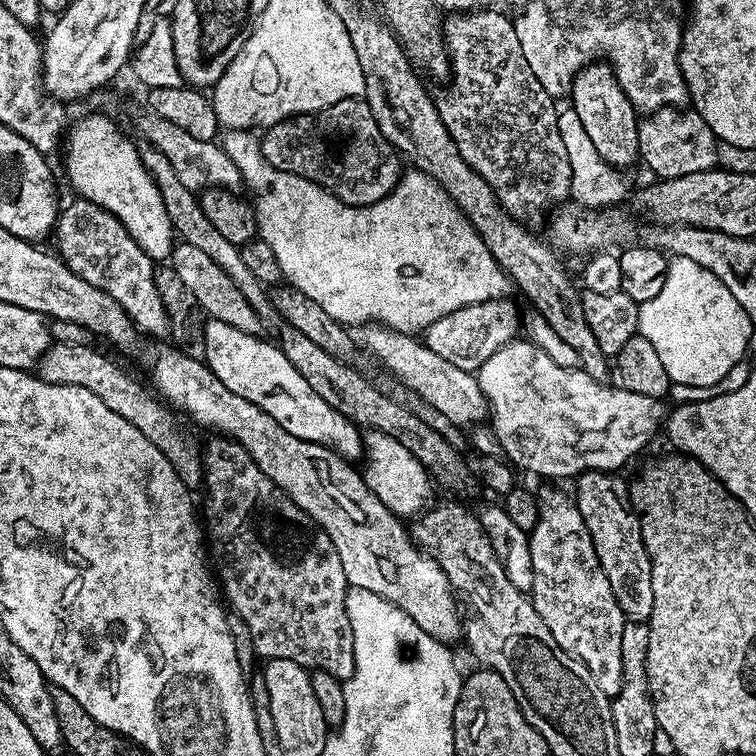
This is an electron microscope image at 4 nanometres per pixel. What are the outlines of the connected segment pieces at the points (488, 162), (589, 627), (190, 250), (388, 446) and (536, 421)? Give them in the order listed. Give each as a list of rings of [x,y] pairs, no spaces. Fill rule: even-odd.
[[[477,10],[475,12],[462,12],[459,14],[452,14],[443,21],[444,26],[444,37],[445,43],[448,46],[448,59],[450,61],[450,85],[452,84],[452,89],[445,94],[444,97],[439,97],[438,105],[441,114],[441,120],[446,126],[446,130],[449,131],[450,136],[457,144],[458,152],[461,154],[462,158],[477,172],[482,178],[486,178],[486,182],[494,190],[494,194],[498,199],[500,199],[500,204],[506,209],[514,219],[521,222],[529,222],[534,216],[540,216],[544,211],[547,213],[549,210],[555,209],[557,206],[563,205],[565,201],[572,196],[572,171],[570,170],[570,158],[566,158],[566,146],[562,142],[562,134],[558,130],[558,107],[556,108],[557,101],[550,95],[546,94],[546,90],[542,90],[542,82],[538,82],[538,78],[534,78],[534,70],[530,70],[530,66],[526,63],[526,58],[522,54],[522,42],[518,42],[518,34],[516,33],[516,25],[511,19],[507,20],[500,12],[488,12],[489,10]]]
[[[548,486],[552,488],[539,489],[538,492],[538,518],[536,524],[531,530],[528,537],[530,548],[530,562],[533,568],[533,588],[530,593],[530,599],[534,610],[538,610],[538,614],[542,618],[542,622],[546,622],[546,630],[550,630],[550,634],[554,634],[554,642],[558,642],[558,646],[562,646],[562,650],[566,650],[577,660],[580,660],[586,666],[586,670],[590,670],[590,678],[594,678],[594,682],[598,686],[598,690],[602,690],[602,694],[606,694],[609,698],[618,695],[620,692],[620,683],[622,678],[622,630],[626,623],[624,612],[618,606],[618,602],[614,598],[614,590],[610,590],[610,578],[606,578],[606,574],[602,570],[602,566],[598,562],[598,554],[594,550],[594,542],[590,538],[590,530],[586,530],[586,522],[582,518],[582,514],[578,510],[575,499],[571,495],[568,496],[564,492],[559,492],[559,487]]]
[[[184,241],[177,243],[173,247],[168,262],[178,274],[178,278],[185,283],[186,290],[194,296],[197,307],[209,319],[225,322],[228,326],[251,336],[260,336],[265,331],[265,325],[244,298],[242,290],[239,290],[234,280],[212,258],[207,257],[198,246],[191,246],[190,243]]]
[[[369,431],[367,435],[363,437],[362,444],[366,449],[366,456],[368,452],[368,465],[362,468],[362,475],[364,481],[370,486],[372,493],[374,493],[395,516],[412,518],[425,511],[425,509],[429,507],[430,499],[428,500],[428,495],[431,494],[432,488],[434,489],[434,484],[426,469],[420,465],[420,460],[414,458],[414,454],[410,454],[410,450],[406,450],[406,446],[402,446],[402,442],[394,442],[394,438],[390,438],[381,432]]]
[[[517,338],[504,344],[494,354],[490,354],[490,358],[486,358],[486,362],[480,369],[478,369],[478,381],[480,384],[480,393],[483,394],[484,399],[487,400],[490,409],[490,425],[496,433],[498,442],[501,443],[501,450],[503,455],[517,469],[525,468],[528,472],[533,472],[536,476],[549,476],[549,481],[560,482],[563,476],[575,478],[582,472],[616,472],[620,467],[627,462],[631,456],[636,456],[648,443],[652,440],[652,435],[656,431],[661,431],[662,425],[666,420],[666,407],[664,408],[665,401],[663,399],[655,400],[646,394],[634,394],[627,392],[625,388],[613,386],[611,383],[601,382],[590,378],[590,374],[586,374],[584,369],[579,368],[563,368],[554,362],[554,358],[550,358],[550,354],[546,354],[546,350],[542,350],[537,344],[532,343],[527,338]]]

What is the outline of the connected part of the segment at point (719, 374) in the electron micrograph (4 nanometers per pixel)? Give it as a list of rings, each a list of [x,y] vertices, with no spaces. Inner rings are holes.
[[[685,256],[668,261],[666,282],[658,298],[640,305],[638,332],[654,346],[654,351],[673,385],[712,390],[736,368],[752,340],[754,326],[738,306],[738,298],[710,270],[690,262]]]

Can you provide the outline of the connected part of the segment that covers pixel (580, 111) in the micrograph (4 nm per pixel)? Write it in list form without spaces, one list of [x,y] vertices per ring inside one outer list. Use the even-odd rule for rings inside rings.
[[[593,62],[586,65],[572,80],[570,93],[571,111],[578,114],[578,122],[582,122],[582,130],[590,134],[590,142],[594,142],[594,150],[602,154],[604,161],[614,168],[628,170],[632,163],[637,163],[640,155],[638,146],[638,130],[640,120],[630,98],[622,90],[611,64]]]

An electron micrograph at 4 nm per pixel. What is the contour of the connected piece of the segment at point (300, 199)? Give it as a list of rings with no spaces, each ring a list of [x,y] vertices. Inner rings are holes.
[[[233,128],[223,136],[222,147],[230,154],[230,162],[238,166],[241,181],[249,184],[256,195],[258,236],[278,254],[284,280],[302,290],[306,298],[314,298],[314,302],[339,324],[367,326],[375,322],[399,332],[420,334],[436,319],[460,307],[509,295],[508,273],[496,263],[479,234],[466,226],[459,206],[444,193],[439,182],[430,179],[425,172],[405,171],[389,196],[365,208],[355,208],[343,204],[321,184],[270,166],[262,154],[259,139],[251,131]]]

